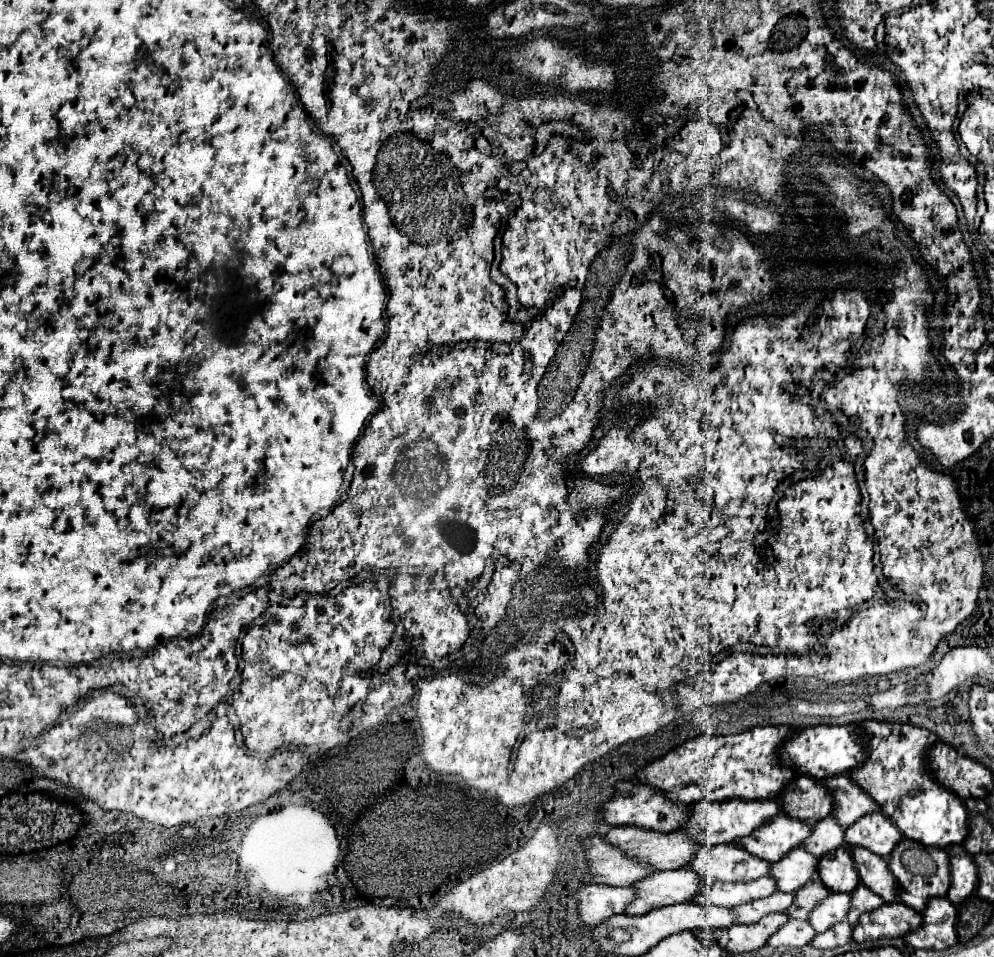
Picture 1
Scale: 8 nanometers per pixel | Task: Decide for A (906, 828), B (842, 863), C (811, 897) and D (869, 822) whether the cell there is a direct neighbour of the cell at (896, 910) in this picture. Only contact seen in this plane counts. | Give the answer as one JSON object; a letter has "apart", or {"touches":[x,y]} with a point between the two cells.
{"A":"apart","B":"apart","C":"apart","D":"apart"}

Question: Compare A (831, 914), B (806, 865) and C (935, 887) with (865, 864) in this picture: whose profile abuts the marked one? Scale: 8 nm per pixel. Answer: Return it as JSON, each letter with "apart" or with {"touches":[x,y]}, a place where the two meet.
{"A":"apart","B":"apart","C":{"touches":[894,878]}}

